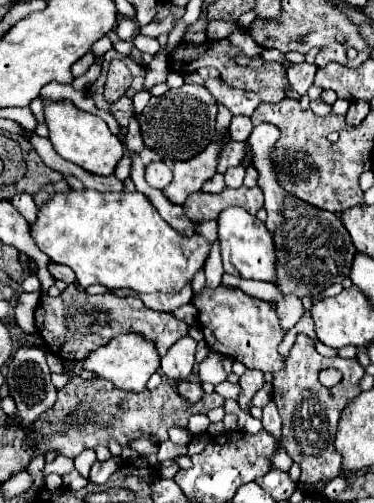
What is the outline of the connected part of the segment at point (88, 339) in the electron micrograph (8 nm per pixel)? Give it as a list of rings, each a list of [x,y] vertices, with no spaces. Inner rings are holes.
[[[75,284],[67,286],[57,298],[43,294],[35,310],[35,324],[49,350],[57,354],[61,360],[65,360],[67,356],[71,360],[83,360],[91,350],[97,350],[99,346],[107,344],[113,336],[119,334],[139,334],[143,338],[151,338],[159,356],[163,356],[179,338],[189,334],[187,322],[175,318],[173,314],[155,312],[147,308],[137,296],[127,296],[127,298],[119,298],[113,294],[87,296]],[[179,324],[181,324],[181,334],[179,334]]]

